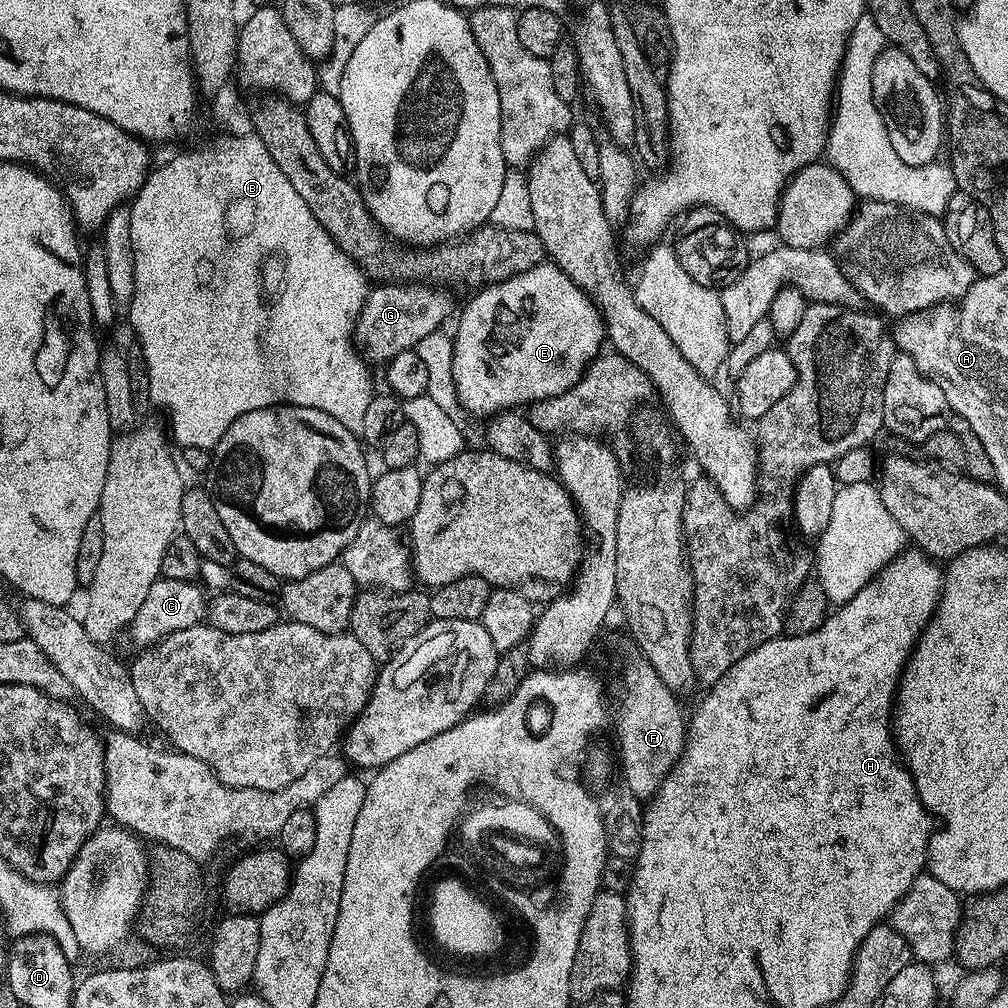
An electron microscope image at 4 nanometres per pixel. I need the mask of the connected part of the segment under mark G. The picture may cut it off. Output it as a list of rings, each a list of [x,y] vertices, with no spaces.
[[[380,282],[369,291],[360,311],[355,335],[363,355],[369,361],[387,362],[394,358],[394,354],[415,349],[426,334],[444,324],[443,320],[452,312],[452,296],[446,289],[435,288],[430,283]]]

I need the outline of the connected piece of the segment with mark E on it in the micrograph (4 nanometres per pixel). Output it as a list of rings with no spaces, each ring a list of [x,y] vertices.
[[[545,262],[534,266],[530,270],[526,270],[517,276],[511,276],[505,280],[497,280],[489,283],[488,288],[484,288],[464,309],[460,312],[460,321],[456,324],[454,329],[453,340],[453,378],[454,386],[461,405],[473,417],[485,416],[491,418],[501,410],[516,410],[521,406],[529,404],[539,404],[541,400],[546,398],[554,398],[558,394],[562,394],[566,390],[570,390],[570,386],[574,386],[580,381],[589,364],[601,355],[602,347],[600,343],[605,343],[606,340],[606,325],[604,317],[600,313],[599,307],[594,303],[591,295],[583,288],[575,284],[574,281],[563,272],[559,266],[552,262]]]

